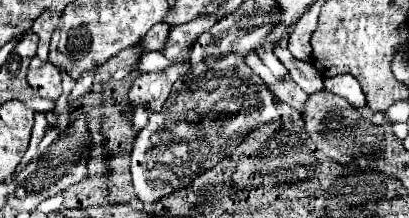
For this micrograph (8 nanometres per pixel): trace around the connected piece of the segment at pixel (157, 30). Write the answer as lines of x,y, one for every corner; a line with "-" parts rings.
164,22
162,24
154,24
154,28
150,28
148,36
144,36
140,40
140,46
146,48
146,50
160,50
162,44
166,42
166,32
168,30
170,30
170,26
164,24

